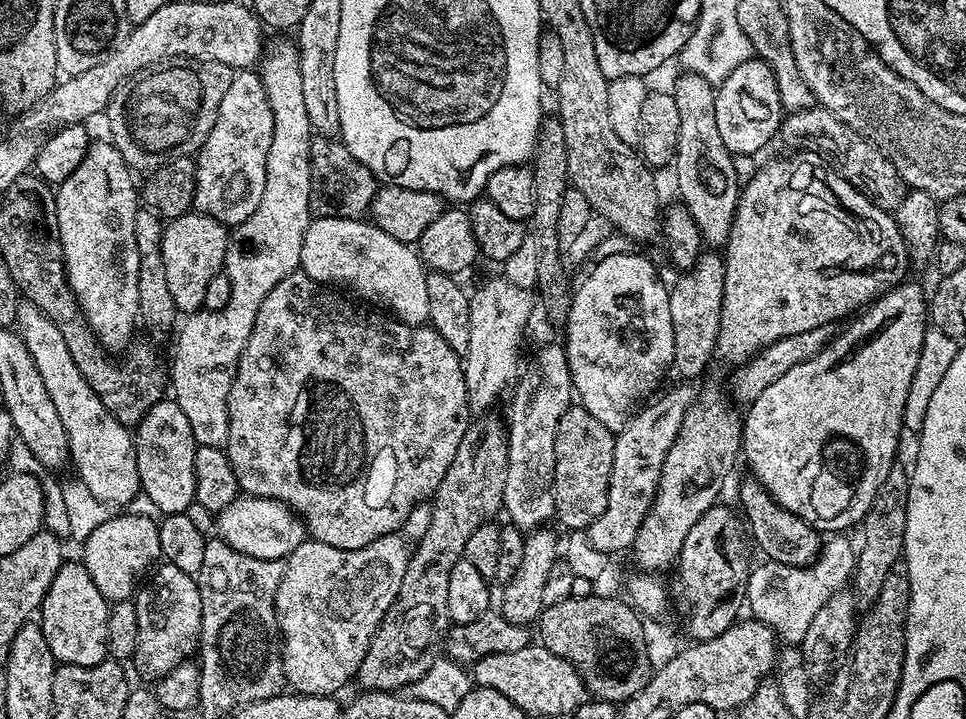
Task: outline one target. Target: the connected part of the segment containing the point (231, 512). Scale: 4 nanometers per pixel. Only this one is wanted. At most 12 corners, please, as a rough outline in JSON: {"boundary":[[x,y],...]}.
{"boundary":[[241,494],[216,517],[219,539],[284,560],[306,539],[282,502]]}

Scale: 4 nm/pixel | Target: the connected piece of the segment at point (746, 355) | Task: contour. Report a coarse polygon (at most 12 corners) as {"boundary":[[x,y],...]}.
{"boundary":[[816,150],[741,187],[715,353],[835,325],[910,269]]}

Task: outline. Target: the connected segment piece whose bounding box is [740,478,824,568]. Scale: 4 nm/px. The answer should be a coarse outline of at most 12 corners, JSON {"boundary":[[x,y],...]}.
{"boundary":[[754,478],[740,484],[749,537],[771,563],[812,564],[824,540]]}

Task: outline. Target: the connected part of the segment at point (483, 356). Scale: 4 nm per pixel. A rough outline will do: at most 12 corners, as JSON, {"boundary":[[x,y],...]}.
{"boundary":[[503,276],[469,295],[469,409],[519,379],[535,293]]}

